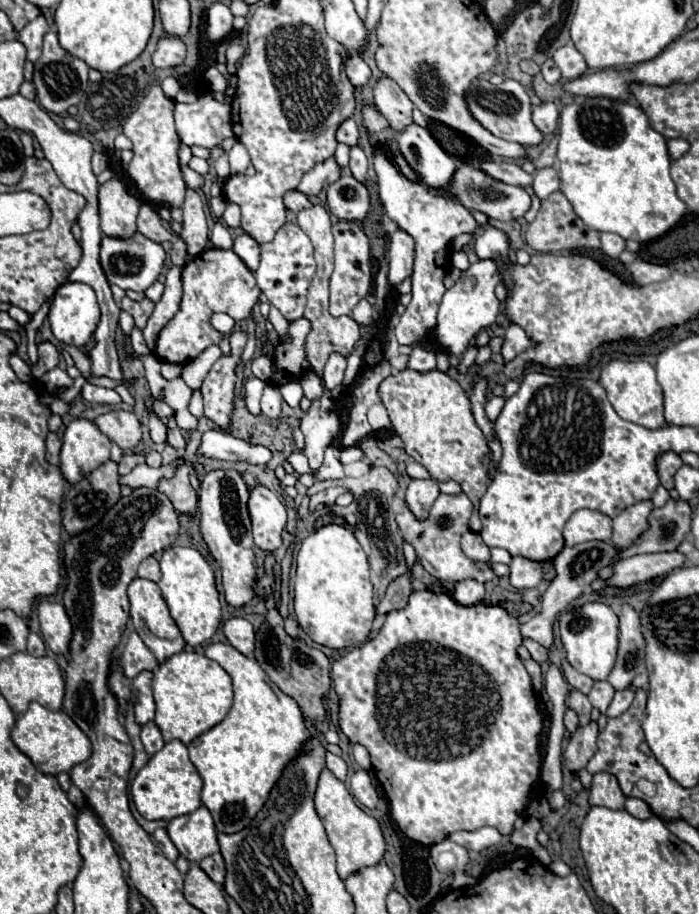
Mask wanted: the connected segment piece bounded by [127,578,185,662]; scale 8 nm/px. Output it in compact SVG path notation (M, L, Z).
M135 578L129 584L127 596L129 596L129 602L131 602L131 622L133 622L133 628L141 636L141 640L145 640L147 648L157 656L157 660L165 662L169 656L181 652L183 646L185 646L185 642L181 638L181 632L179 632L177 624L169 616L169 608L165 604L163 596L161 596L159 586L155 582L151 582L151 580Z

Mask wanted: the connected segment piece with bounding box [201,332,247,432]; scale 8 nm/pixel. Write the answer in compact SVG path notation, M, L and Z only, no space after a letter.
M233 332L231 334L231 354L221 356L209 374L205 376L201 384L203 404L205 404L205 416L219 426L219 430L229 432L231 430L231 416L233 416L233 400L235 400L235 368L241 360L243 348L247 342L245 332Z

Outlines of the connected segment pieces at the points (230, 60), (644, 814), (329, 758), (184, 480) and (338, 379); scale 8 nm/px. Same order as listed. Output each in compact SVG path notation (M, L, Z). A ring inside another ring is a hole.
M231 44L231 46L227 48L227 72L229 72L231 76L237 72L235 62L237 62L241 56L243 56L243 48L241 48L239 44Z
M627 798L625 810L627 810L629 814L633 814L635 818L651 818L651 816L653 816L649 804L645 804L641 798Z
M326 752L325 766L329 768L339 780L345 780L345 776L347 776L347 764L345 764L345 760L343 760L341 756Z
M187 462L179 464L175 470L173 478L163 478L157 486L157 490L165 496L169 496L173 508L177 508L177 514L185 514L187 518L197 518L197 504L199 504L199 496L193 490L193 486L189 484L189 472L191 466Z
M339 354L329 356L327 368L325 368L325 374L323 374L325 386L327 386L329 390L333 390L335 386L339 386L339 384L343 382L343 372L345 372L345 368L347 368L347 360L345 360L345 358L341 358Z

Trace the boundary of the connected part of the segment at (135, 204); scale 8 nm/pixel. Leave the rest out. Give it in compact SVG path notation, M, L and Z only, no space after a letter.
M111 178L105 184L99 186L99 218L101 218L101 230L107 236L119 236L119 238L129 238L137 230L137 212L139 212L139 200L133 198L123 182L119 178Z

